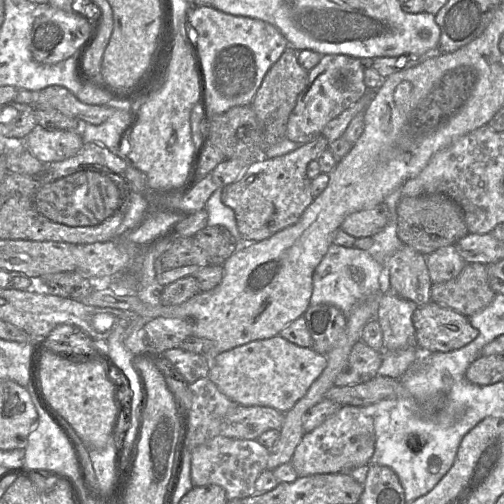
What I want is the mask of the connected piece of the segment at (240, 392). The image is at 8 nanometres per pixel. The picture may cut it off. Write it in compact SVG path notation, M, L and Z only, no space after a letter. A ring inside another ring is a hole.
M280 335L255 340L219 354L211 361L208 378L229 399L242 406L271 407L282 413L291 410L301 400L328 365L327 355L312 348L300 347Z

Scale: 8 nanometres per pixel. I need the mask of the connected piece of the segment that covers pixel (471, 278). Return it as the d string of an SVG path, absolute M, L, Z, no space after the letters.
M468 263L459 275L447 282L433 283L431 302L456 310L467 317L486 308L497 295L489 285L487 266L482 263Z

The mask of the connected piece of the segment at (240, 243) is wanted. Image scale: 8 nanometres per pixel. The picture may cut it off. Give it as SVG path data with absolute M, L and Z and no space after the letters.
M217 188L206 203L205 209L208 213L207 226L220 225L227 228L235 241L236 251L242 250L248 246L253 245L254 243L257 243L245 240L241 236L237 228L234 211L222 203L221 193L222 188Z

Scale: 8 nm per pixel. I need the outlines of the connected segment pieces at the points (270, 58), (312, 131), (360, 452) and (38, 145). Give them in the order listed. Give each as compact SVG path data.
M212 6L188 10L187 23L195 35L206 82L206 103L213 116L236 106L250 105L271 66L289 47L273 25L258 19L226 14Z
M343 54L323 55L320 62L308 72L307 85L299 94L289 116L286 137L299 144L320 137L327 123L357 103L369 91L364 83L364 70L358 58Z
M342 405L321 425L306 433L292 458L299 477L315 474L350 472L369 465L376 448L376 432L373 418L359 406Z
M35 127L24 139L26 149L42 163L62 161L75 156L83 146L75 131Z

